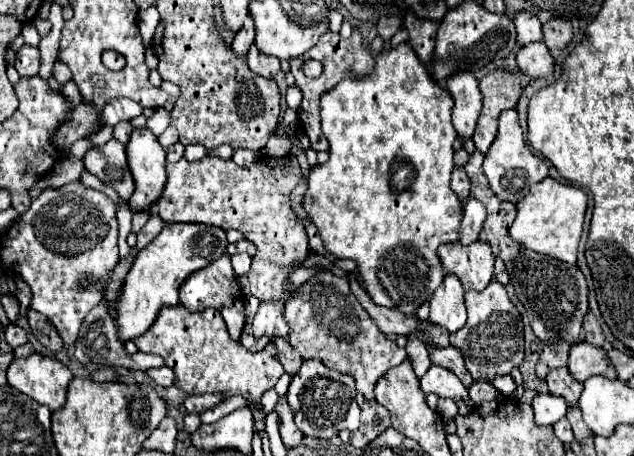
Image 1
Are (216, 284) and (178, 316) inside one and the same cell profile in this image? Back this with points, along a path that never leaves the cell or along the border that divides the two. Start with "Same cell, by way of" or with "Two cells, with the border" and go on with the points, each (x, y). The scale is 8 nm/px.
Two cells, with the border (180, 304), (193, 313), (210, 308), (217, 309), (223, 316), (226, 328), (233, 341), (239, 342)

